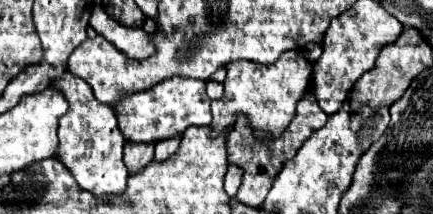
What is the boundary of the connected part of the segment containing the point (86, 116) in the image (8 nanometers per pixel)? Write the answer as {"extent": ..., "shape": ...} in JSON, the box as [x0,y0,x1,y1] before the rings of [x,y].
{"extent":[51,71,127,195],"shape":[[[65,71],[65,75],[51,81],[51,87],[59,89],[63,97],[69,103],[69,109],[63,117],[59,117],[59,147],[57,147],[57,159],[71,171],[77,185],[93,195],[121,195],[127,187],[127,167],[123,163],[123,135],[119,133],[115,111],[97,101],[93,95],[93,89],[77,75]]]}

